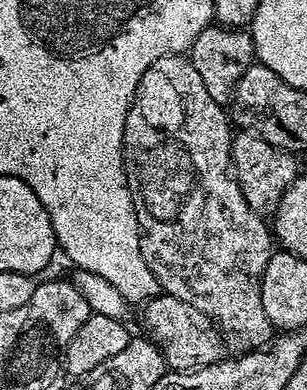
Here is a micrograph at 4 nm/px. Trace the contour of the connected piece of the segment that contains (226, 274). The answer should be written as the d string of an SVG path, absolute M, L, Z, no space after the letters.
M182 54L165 56L152 62L152 66L148 66L148 70L144 70L144 74L140 78L138 89L134 95L134 103L130 105L126 115L124 138L122 139L122 163L126 166L126 178L130 193L134 195L134 209L139 229L142 231L140 239L144 262L152 270L152 274L156 274L159 289L165 295L180 298L180 302L184 302L194 311L201 312L211 325L221 329L224 333L225 343L229 347L231 344L234 348L242 348L238 350L257 350L265 348L276 332L274 325L264 314L264 302L262 301L262 275L264 274L264 266L268 266L268 258L272 251L272 245L270 245L270 240L272 244L272 228L263 217L257 216L248 206L248 202L238 185L238 179L234 177L230 167L231 139L231 121L228 119L223 105L217 104L212 98L212 94L208 94L208 89L204 86L204 78L200 78L200 74L196 74L196 66L192 66L192 62Z

